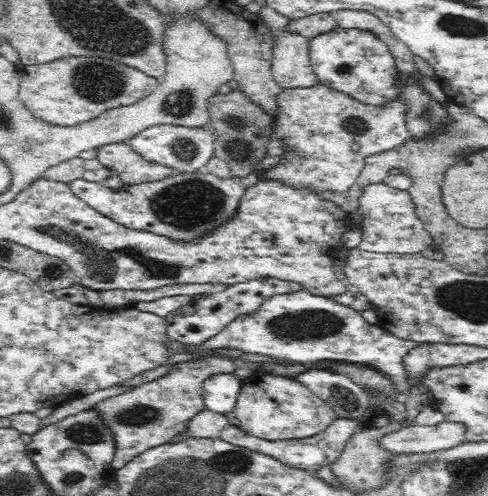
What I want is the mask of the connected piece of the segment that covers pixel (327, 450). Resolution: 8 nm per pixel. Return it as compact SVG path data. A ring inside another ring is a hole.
M337 418L326 427L326 430L310 436L310 438L301 438L294 440L264 440L258 438L252 434L248 434L245 430L242 430L239 425L228 424L220 433L220 438L228 444L235 444L241 448L246 448L248 451L262 453L266 456L271 456L276 460L282 462L282 464L291 466L292 468L299 468L310 473L314 473L317 468L324 465L331 465L337 458L338 455L344 449L346 441L349 436L361 429L364 426L356 420L350 420L348 418Z

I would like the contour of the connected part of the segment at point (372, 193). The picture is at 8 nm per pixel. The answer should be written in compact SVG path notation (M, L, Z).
M385 183L372 184L363 188L359 202L357 212L363 218L360 224L364 235L358 249L378 254L414 254L433 248L432 236L417 217L408 192L391 188Z

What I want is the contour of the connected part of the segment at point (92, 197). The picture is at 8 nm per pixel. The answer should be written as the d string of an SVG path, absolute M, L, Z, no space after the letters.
M204 170L174 172L163 180L134 186L123 184L118 189L110 189L103 183L88 182L82 178L68 183L68 187L82 203L126 228L146 229L147 232L182 242L202 238L212 227L228 220L238 210L238 202L245 189L234 177L222 178Z

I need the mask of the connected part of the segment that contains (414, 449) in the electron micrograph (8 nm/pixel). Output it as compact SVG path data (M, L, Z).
M443 421L436 426L412 424L380 438L380 445L393 455L429 453L455 448L466 441L468 425L458 421Z

